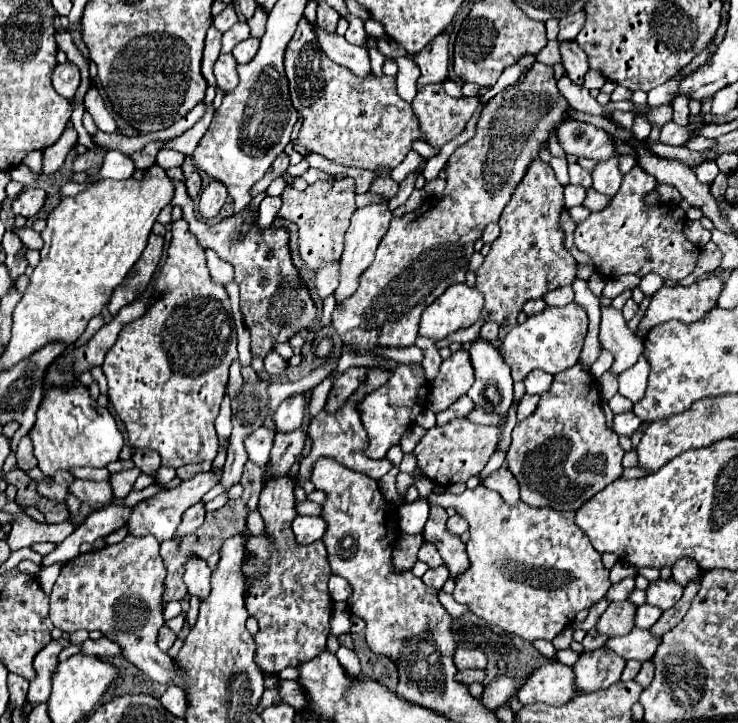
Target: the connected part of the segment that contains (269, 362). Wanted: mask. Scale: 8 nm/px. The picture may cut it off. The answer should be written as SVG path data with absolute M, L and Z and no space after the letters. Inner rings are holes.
M271 352L267 358L265 358L265 372L271 374L271 376L283 376L287 372L289 364L285 364L285 360L277 354L277 352Z

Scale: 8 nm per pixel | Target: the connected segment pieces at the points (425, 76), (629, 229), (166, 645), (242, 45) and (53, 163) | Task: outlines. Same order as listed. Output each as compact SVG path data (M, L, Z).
M447 34L437 36L433 44L425 46L417 56L415 62L421 68L421 78L417 80L417 88L423 88L427 84L439 84L447 78L447 64L449 64L449 52L447 52Z
M633 166L633 170L623 176L623 184L611 204L599 212L591 212L589 218L577 226L575 246L593 258L601 276L645 276L655 272L661 278L679 282L695 270L699 248L683 234L683 210L675 204L649 206L645 202L647 194L655 190L655 186L657 180L653 176L639 166Z
M161 628L161 632L159 632L159 636L157 636L157 646L163 650L163 652L169 652L169 648L173 646L173 642L175 642L175 634L169 630L169 628Z
M247 38L243 42L239 42L235 48L233 48L233 56L239 64L247 64L249 60L253 60L253 56L257 54L257 48L259 48L259 40L257 38Z
M69 128L61 136L61 140L57 140L53 146L45 148L43 150L43 168L41 168L41 174L57 172L63 166L65 156L67 156L69 148L75 144L75 140L77 140L77 132L73 128Z

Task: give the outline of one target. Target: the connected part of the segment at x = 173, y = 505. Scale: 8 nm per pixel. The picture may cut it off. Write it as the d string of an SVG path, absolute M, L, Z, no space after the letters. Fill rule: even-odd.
M209 470L209 472L203 472L203 474L195 474L191 480L181 482L177 488L173 488L173 490L163 490L163 492L159 492L157 496L139 502L139 504L135 506L135 510L133 510L131 518L129 518L129 522L127 522L129 534L133 534L133 536L153 534L159 542L173 538L175 528L177 528L179 522L181 522L181 514L183 514L189 506L201 502L201 498L203 498L213 486L217 486L217 484L221 482L221 476L223 476L221 470L219 470L219 472Z

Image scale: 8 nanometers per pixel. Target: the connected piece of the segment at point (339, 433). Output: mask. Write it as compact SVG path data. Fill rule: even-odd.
M373 366L369 368L367 372L367 378L359 384L359 388L353 392L353 396L349 396L349 400L337 408L337 412L329 412L329 410L321 410L317 416L313 416L313 420L309 422L309 438L311 438L311 452L301 460L301 468L299 468L299 474L297 474L297 482L299 480L311 480L311 472L313 472L313 464L319 460L319 458L333 458L335 462L343 464L343 466L351 466L363 474L367 474L369 478L373 480L379 480L381 476L385 476L393 464L387 460L387 458L381 458L381 460L373 460L365 454L365 448L369 446L369 438L367 438L367 432L365 428L361 426L361 416L359 416L359 408L357 404L367 396L371 394L373 390L381 388L383 384L387 384L387 380L391 378L391 370L389 368L383 368L383 366Z

